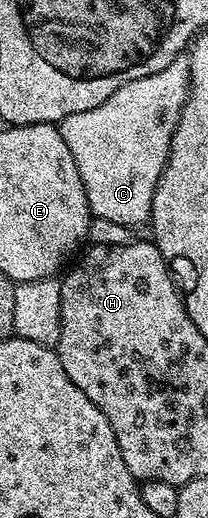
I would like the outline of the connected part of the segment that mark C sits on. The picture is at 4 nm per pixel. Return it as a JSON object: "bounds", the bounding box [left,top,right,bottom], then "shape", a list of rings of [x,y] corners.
{"bounds":[61,57,189,229],"shape":[[[179,57],[151,77],[127,81],[127,85],[115,89],[95,109],[71,113],[61,120],[61,135],[74,155],[79,177],[85,175],[83,179],[89,179],[86,197],[87,201],[93,199],[89,208],[94,216],[130,229],[150,222],[153,194],[169,159],[169,146],[188,99],[189,60]]]}

